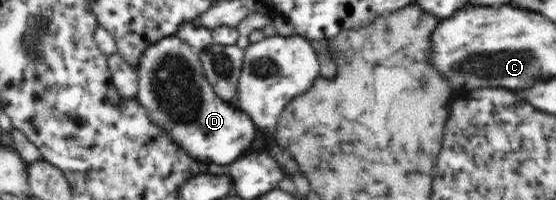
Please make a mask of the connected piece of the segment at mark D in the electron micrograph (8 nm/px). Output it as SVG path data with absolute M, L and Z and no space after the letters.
M172 34L150 45L139 59L136 69L139 74L138 91L134 98L148 110L150 121L166 130L170 138L180 144L190 156L223 166L234 163L246 149L252 147L258 129L246 112L226 103L215 94L210 82L204 76L201 50L196 50Z

